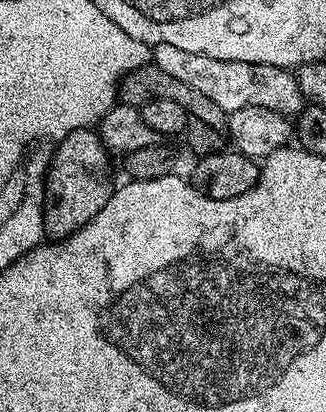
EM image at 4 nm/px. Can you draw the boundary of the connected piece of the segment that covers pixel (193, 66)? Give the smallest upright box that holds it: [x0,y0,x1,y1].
[151,44,307,118]

